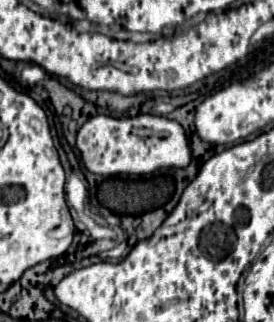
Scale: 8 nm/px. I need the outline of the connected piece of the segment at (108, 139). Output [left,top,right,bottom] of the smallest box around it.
[76,115,192,175]

